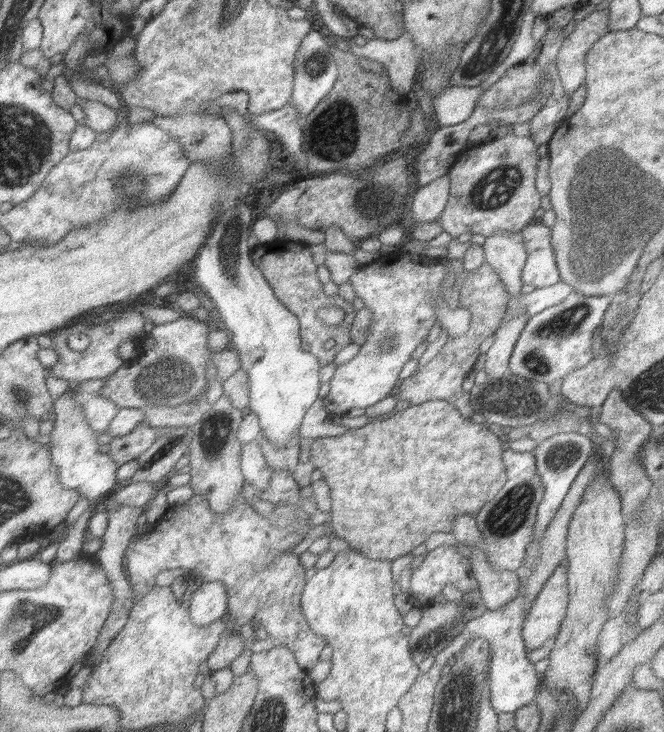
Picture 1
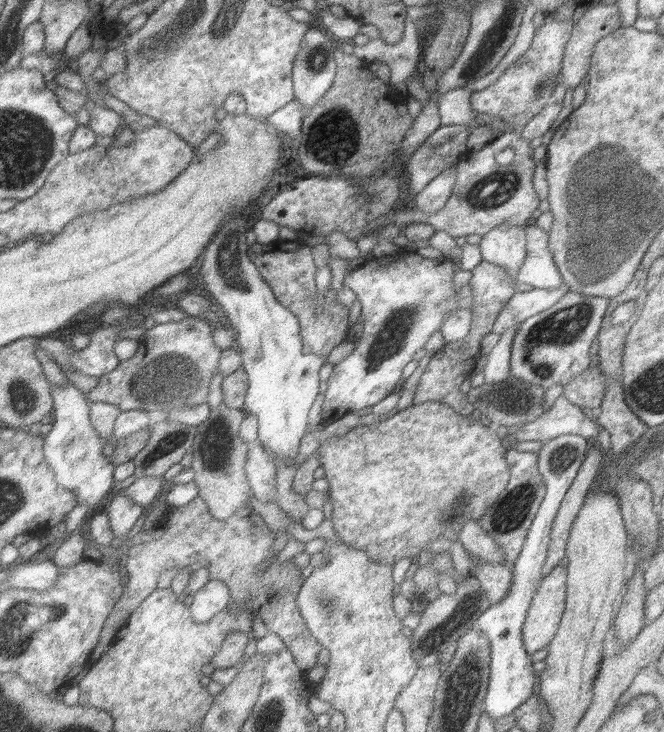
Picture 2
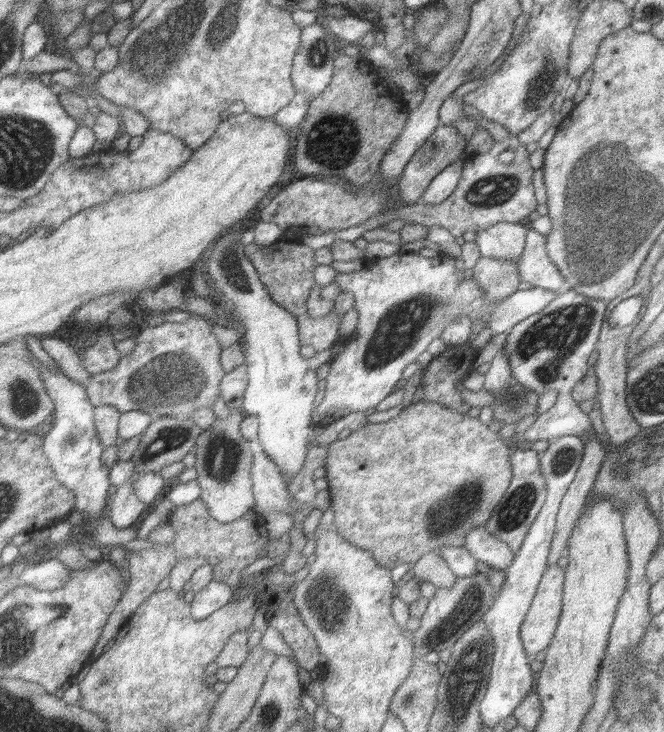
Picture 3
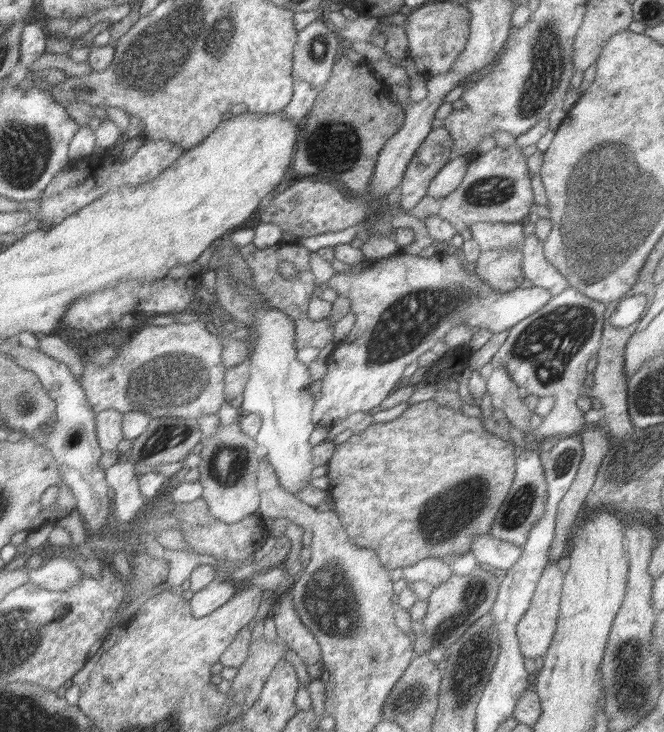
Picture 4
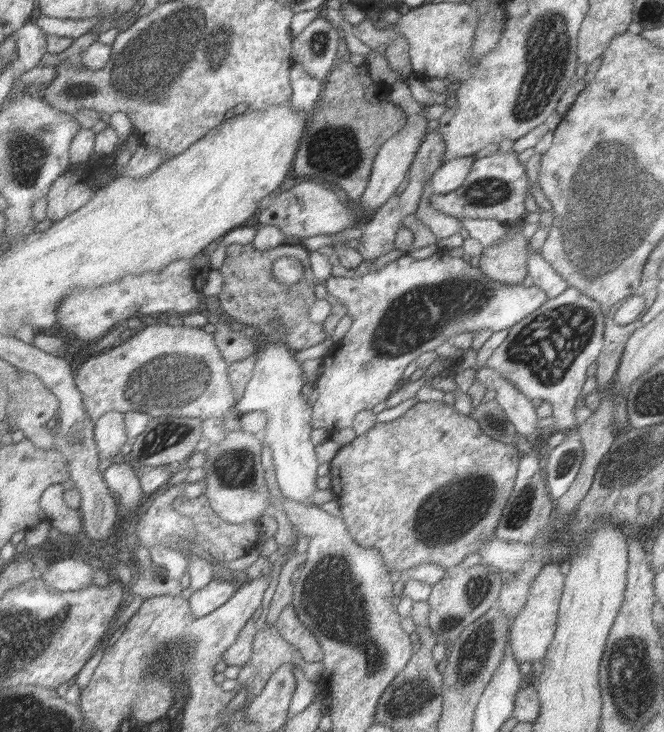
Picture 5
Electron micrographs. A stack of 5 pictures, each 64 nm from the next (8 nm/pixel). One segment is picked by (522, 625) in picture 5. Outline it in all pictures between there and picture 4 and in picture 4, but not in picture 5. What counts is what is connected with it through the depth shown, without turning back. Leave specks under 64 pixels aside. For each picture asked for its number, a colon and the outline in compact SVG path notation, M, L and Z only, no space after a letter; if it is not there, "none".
4: M547 564L541 580L537 582L537 590L533 594L531 606L521 618L517 626L517 636L521 642L521 652L527 656L527 660L535 660L537 656L545 656L545 650L549 650L553 642L553 634L557 632L557 622L559 622L559 612L561 612L561 598L563 598L563 582L565 574L557 568L557 564Z

